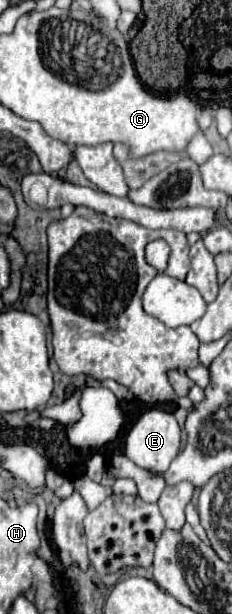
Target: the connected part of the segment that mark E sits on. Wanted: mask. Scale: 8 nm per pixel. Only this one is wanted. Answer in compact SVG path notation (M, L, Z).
M151 408L145 410L127 430L125 434L125 456L135 462L139 468L145 470L155 470L155 472L165 472L171 464L171 460L177 456L181 446L181 428L177 424L177 420L173 418L173 414L159 410L159 408Z

